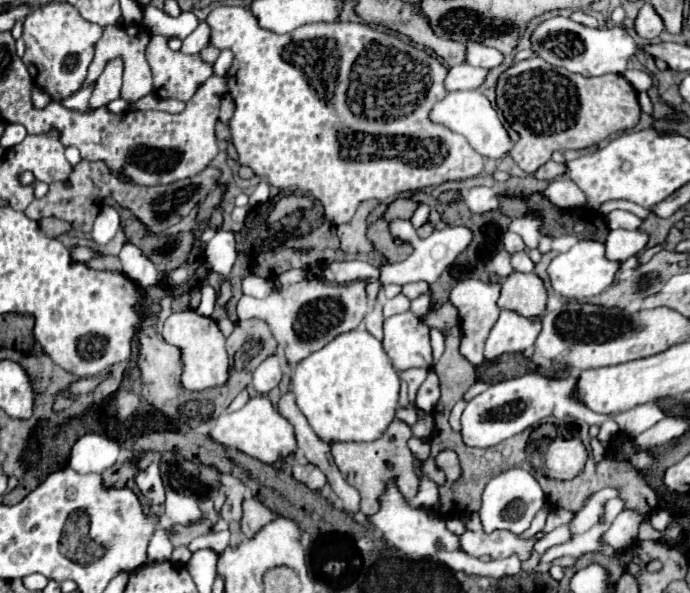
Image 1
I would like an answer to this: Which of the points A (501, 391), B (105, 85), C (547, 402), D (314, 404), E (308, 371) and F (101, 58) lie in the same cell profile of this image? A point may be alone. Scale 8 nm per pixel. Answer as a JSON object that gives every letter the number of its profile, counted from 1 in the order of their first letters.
{"A":1,"B":2,"C":1,"D":3,"E":3,"F":4}

